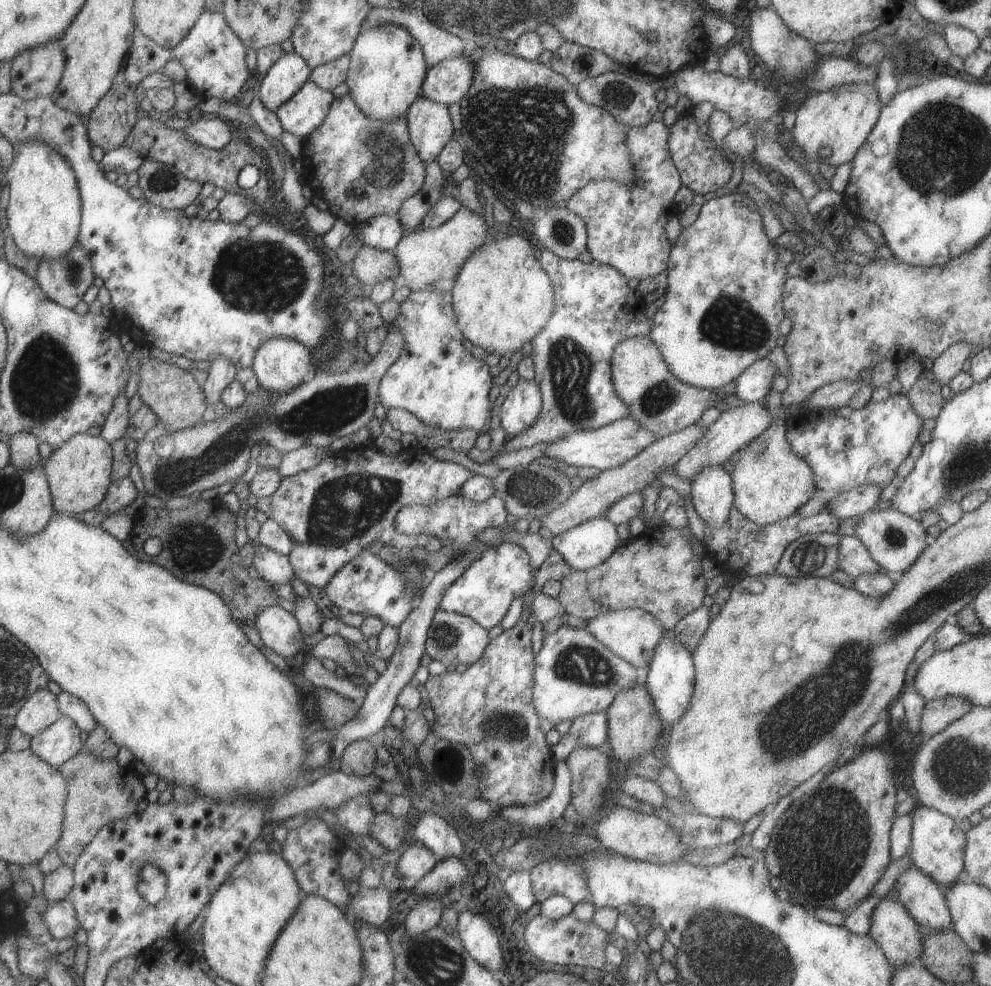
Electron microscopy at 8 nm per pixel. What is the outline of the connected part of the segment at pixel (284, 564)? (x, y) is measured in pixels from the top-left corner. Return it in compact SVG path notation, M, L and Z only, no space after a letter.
M253 541L254 555L251 560L251 567L257 571L257 576L273 588L282 584L289 585L293 578L293 568L289 564L288 556L283 556L265 548L256 541Z

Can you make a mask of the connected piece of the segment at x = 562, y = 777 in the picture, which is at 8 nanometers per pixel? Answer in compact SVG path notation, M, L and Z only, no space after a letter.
M555 761L553 790L545 800L533 806L507 806L498 810L499 818L516 823L524 829L538 829L554 826L562 818L567 804L570 804L571 776L564 761Z

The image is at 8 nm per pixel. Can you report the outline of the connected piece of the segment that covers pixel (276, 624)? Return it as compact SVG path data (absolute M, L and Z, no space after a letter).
M278 605L261 608L255 614L253 626L263 645L282 658L291 658L305 648L297 620Z

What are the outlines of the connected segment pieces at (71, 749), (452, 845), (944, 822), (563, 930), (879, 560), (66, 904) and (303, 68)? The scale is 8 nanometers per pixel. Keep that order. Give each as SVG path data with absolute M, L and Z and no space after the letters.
M60 715L53 724L31 737L30 750L51 768L59 768L65 760L75 756L81 748L79 728L64 715Z
M423 814L412 827L415 841L423 844L438 861L462 858L463 844L453 826L435 814Z
M922 805L915 806L910 818L912 826L909 854L913 865L941 888L955 884L957 876L963 870L965 847L965 834L961 832L958 821Z
M572 912L559 920L549 920L537 914L525 925L525 942L533 956L552 964L574 964L583 968L602 969L605 962L605 946L610 943L609 933L601 930L591 920L581 922Z
M895 508L870 511L871 509L856 521L854 537L861 542L873 562L879 564L879 567L887 574L905 572L919 558L919 552L923 552L929 545L930 540L925 528L921 526L917 518L901 514Z
M67 899L49 904L41 917L49 935L53 938L53 943L65 937L72 938L75 930L80 927L73 906Z
M283 52L261 80L259 100L271 112L308 82L310 67L294 52Z

